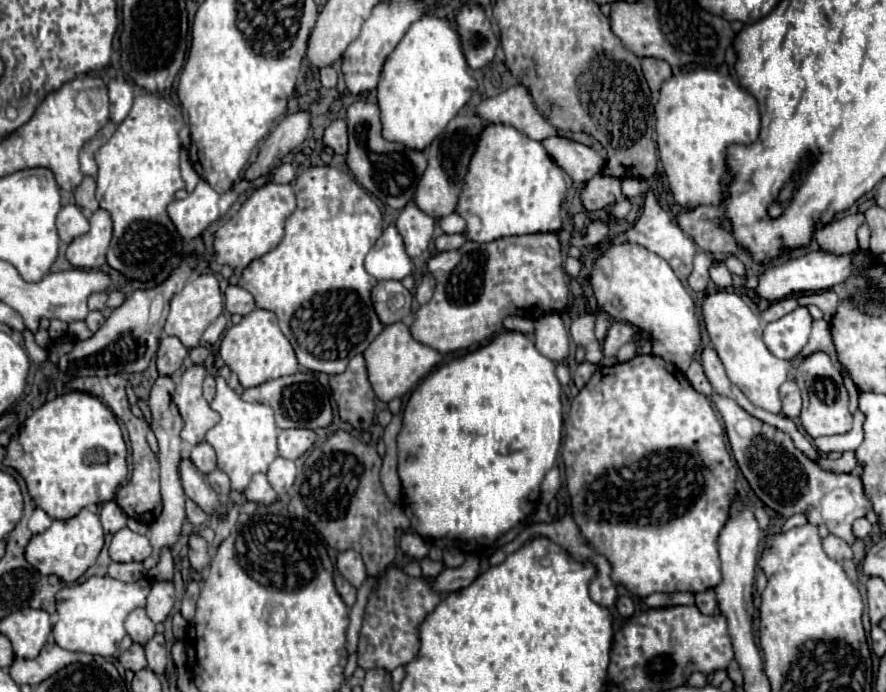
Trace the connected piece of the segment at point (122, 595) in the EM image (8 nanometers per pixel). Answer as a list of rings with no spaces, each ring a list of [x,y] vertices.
[[[92,576],[82,584],[66,586],[56,594],[58,622],[54,624],[54,640],[60,648],[72,652],[86,652],[96,656],[114,656],[118,652],[120,640],[126,636],[124,620],[126,616],[146,606],[146,596],[150,594],[152,582],[148,578],[136,582],[120,582],[110,576]]]

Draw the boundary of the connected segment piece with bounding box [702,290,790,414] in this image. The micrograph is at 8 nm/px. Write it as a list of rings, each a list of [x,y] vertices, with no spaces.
[[[718,290],[706,294],[702,300],[702,320],[708,330],[712,348],[718,352],[726,376],[736,384],[758,408],[764,408],[772,414],[780,414],[780,396],[778,388],[786,382],[788,360],[776,358],[762,340],[762,322],[760,316],[750,310],[750,306],[736,292]]]

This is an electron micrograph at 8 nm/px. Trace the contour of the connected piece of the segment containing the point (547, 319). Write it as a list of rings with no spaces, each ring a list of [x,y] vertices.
[[[546,314],[540,320],[536,320],[534,342],[536,348],[556,364],[566,360],[570,350],[570,338],[558,314]]]

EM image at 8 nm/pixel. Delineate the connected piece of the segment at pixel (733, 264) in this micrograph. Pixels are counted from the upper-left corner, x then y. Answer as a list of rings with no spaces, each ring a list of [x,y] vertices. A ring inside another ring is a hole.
[[[730,254],[730,256],[726,258],[726,264],[728,264],[728,270],[730,270],[732,274],[736,274],[736,276],[740,276],[740,278],[746,276],[746,266],[742,264],[742,260],[738,260],[738,256]]]

